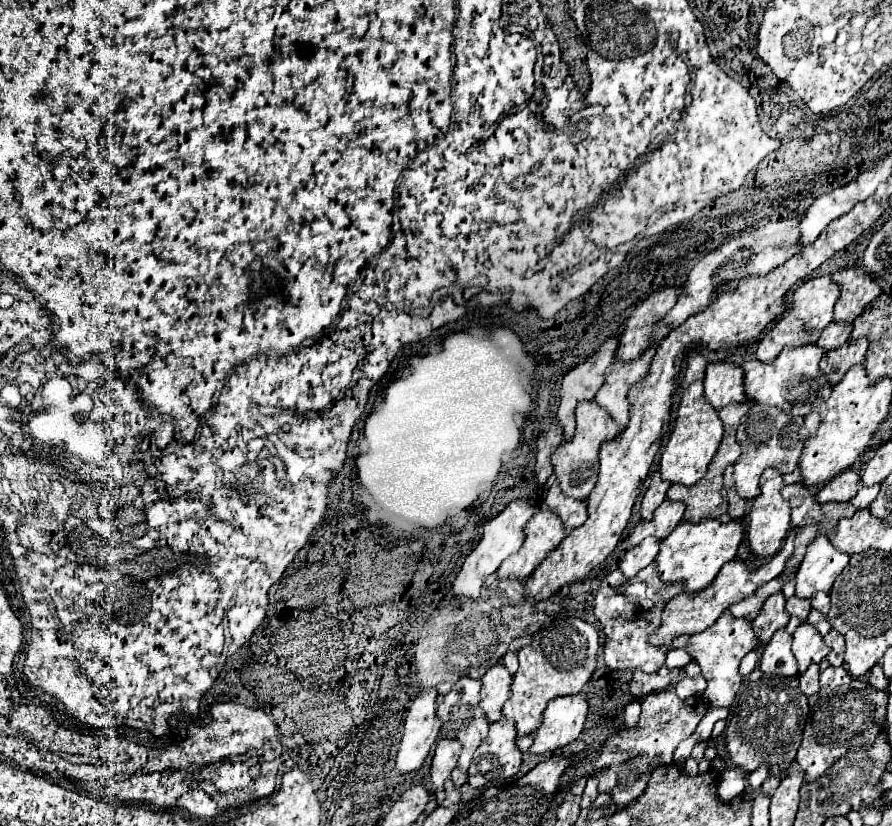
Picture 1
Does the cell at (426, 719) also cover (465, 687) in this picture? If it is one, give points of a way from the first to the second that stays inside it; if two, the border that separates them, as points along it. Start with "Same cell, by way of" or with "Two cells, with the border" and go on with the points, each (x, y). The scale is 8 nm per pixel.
Two cells, with the border (439, 737), (440, 730), (443, 726), (443, 722), (437, 717), (436, 714), (438, 702), (440, 699)

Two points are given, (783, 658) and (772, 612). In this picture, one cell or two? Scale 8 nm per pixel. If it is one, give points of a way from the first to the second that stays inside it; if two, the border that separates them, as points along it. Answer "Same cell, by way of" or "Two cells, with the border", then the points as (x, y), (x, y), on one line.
Two cells, with the border (761, 647), (767, 645), (767, 643), (771, 641), (773, 635), (779, 629), (785, 628)

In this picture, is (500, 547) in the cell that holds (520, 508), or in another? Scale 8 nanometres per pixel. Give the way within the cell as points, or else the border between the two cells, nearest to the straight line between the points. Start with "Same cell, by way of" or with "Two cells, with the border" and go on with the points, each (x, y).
Same cell, by way of (501, 527)

